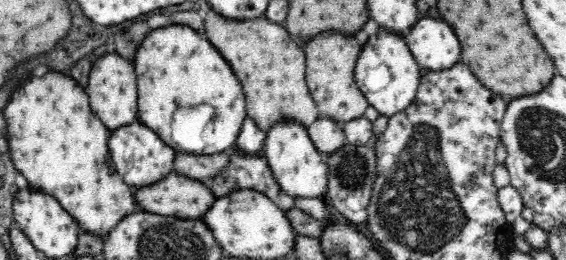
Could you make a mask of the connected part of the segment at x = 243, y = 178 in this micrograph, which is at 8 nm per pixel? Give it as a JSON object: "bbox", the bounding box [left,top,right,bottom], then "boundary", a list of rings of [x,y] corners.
{"bbox":[208,149,296,212],"boundary":[[[233,149],[231,164],[225,168],[225,172],[221,172],[208,184],[216,199],[221,199],[227,194],[232,195],[237,190],[253,190],[265,194],[283,212],[296,208],[296,200],[287,197],[273,180],[263,154],[247,156]]]}

